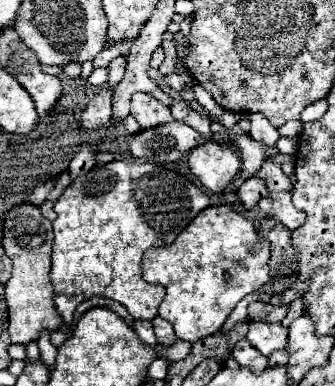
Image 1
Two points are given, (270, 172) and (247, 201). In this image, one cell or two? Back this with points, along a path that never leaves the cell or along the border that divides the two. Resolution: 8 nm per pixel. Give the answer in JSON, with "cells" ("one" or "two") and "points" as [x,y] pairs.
{"cells":"two","points":[[254,176],[258,179],[263,179],[266,182],[266,187],[269,192]]}

